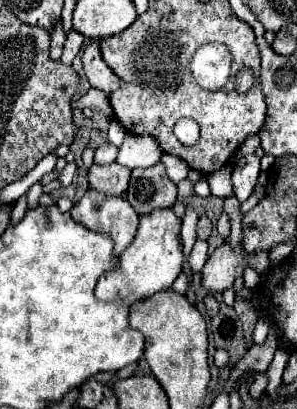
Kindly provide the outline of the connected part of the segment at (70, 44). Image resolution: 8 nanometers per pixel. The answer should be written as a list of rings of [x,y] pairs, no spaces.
[[[72,29],[72,31],[66,35],[64,53],[62,53],[62,57],[60,57],[66,65],[70,65],[70,63],[72,63],[72,59],[76,57],[76,53],[78,53],[78,51],[80,51],[80,47],[82,47],[82,41],[84,41],[84,35],[82,35],[82,33],[78,33],[76,29]]]

